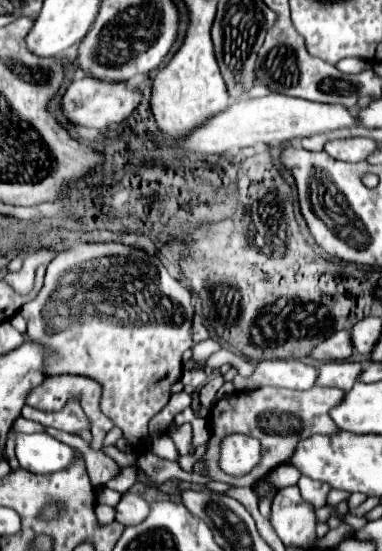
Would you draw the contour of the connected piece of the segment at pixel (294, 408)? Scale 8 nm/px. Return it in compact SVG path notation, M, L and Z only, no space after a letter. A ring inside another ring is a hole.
M262 387L254 391L240 391L234 395L228 395L226 399L218 401L212 407L212 437L208 441L208 451L204 455L204 461L208 461L208 477L214 481L230 483L236 487L252 487L254 481L260 481L270 469L278 467L280 463L286 463L294 455L294 447L298 441L320 433L320 435L336 435L340 429L330 419L330 409L338 407L344 399L346 391L342 389L328 389L328 387L312 387L308 391L292 391L292 389L276 389L276 387ZM242 433L256 437L262 443L262 459L260 463L242 477L230 477L222 469L218 469L220 459L220 443L224 437Z

